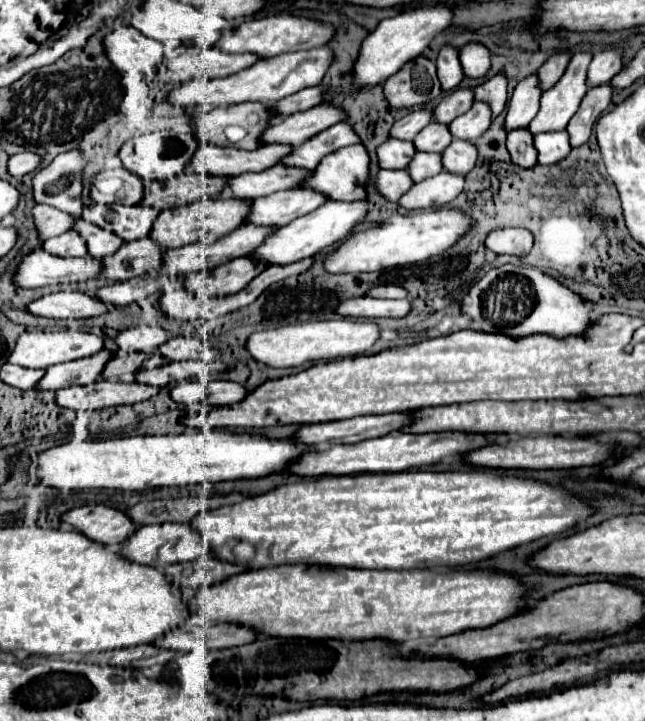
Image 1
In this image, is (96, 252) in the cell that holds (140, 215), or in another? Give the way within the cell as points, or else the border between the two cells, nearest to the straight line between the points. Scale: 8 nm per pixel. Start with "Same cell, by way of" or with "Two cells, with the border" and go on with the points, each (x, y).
Two cells, with the border (82, 217), (87, 222), (91, 222), (91, 224), (95, 224), (95, 226), (99, 226), (103, 230), (116, 234), (124, 241)

